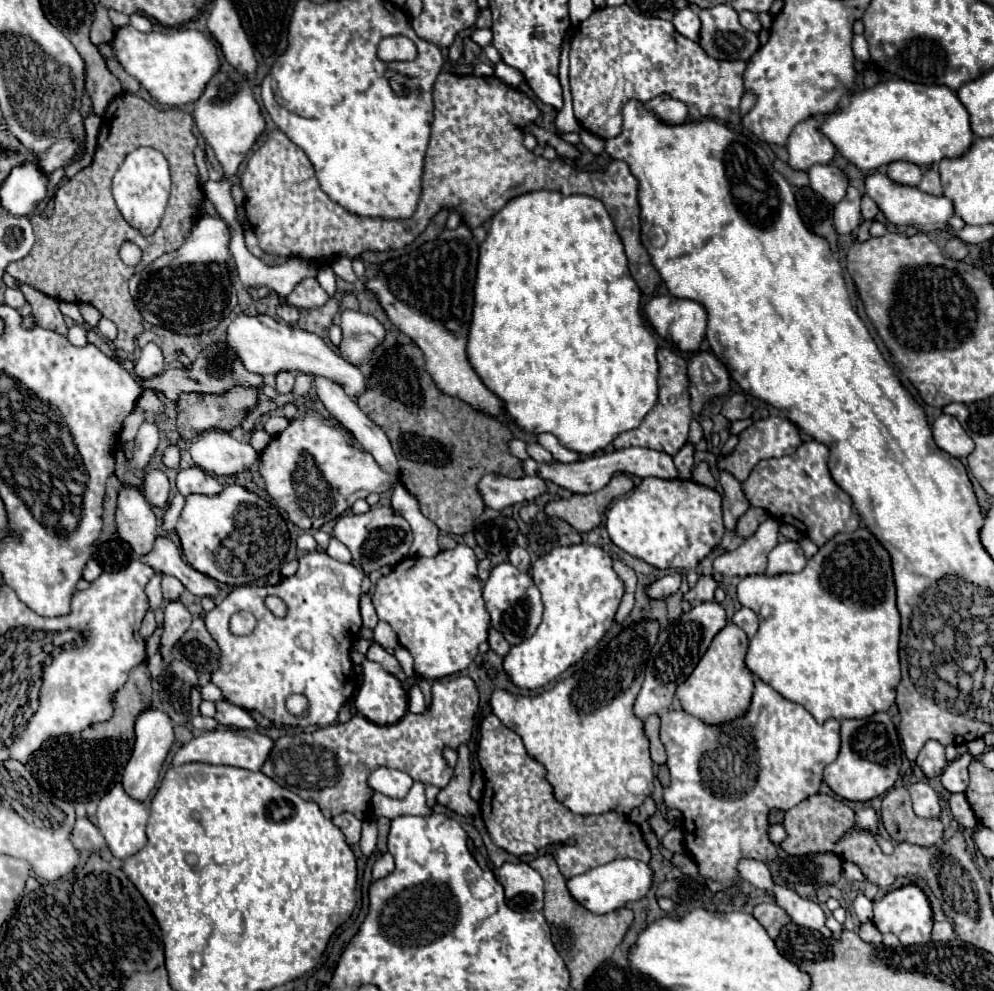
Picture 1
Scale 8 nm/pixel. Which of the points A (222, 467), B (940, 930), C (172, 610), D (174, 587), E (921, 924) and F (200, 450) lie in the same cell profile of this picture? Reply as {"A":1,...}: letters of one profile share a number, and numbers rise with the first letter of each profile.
{"A":1,"B":2,"C":3,"D":4,"E":5,"F":1}

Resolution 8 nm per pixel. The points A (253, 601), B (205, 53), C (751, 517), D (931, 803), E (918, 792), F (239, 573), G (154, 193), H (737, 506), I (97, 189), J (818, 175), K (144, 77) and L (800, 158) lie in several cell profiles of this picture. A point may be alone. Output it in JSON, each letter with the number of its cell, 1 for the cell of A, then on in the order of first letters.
{"A":1,"B":2,"C":3,"D":4,"E":4,"F":5,"G":6,"H":7,"I":8,"J":9,"K":2,"L":10}

